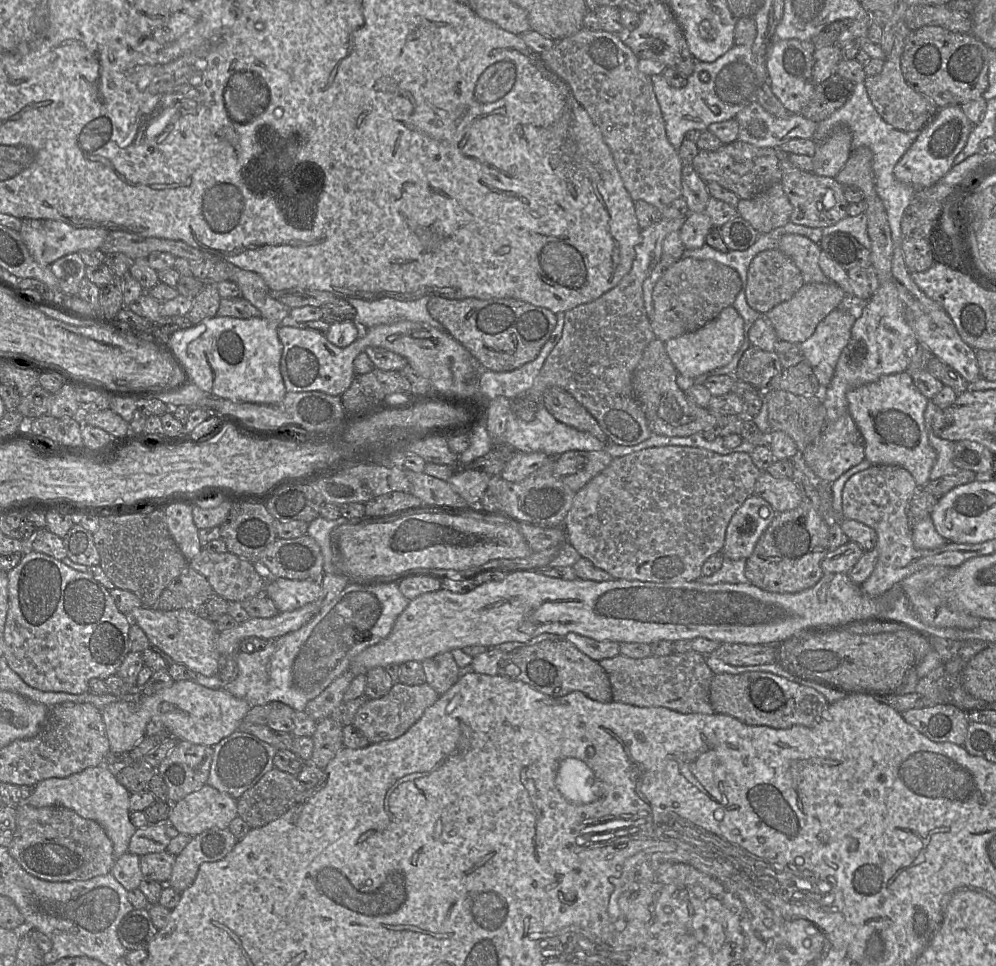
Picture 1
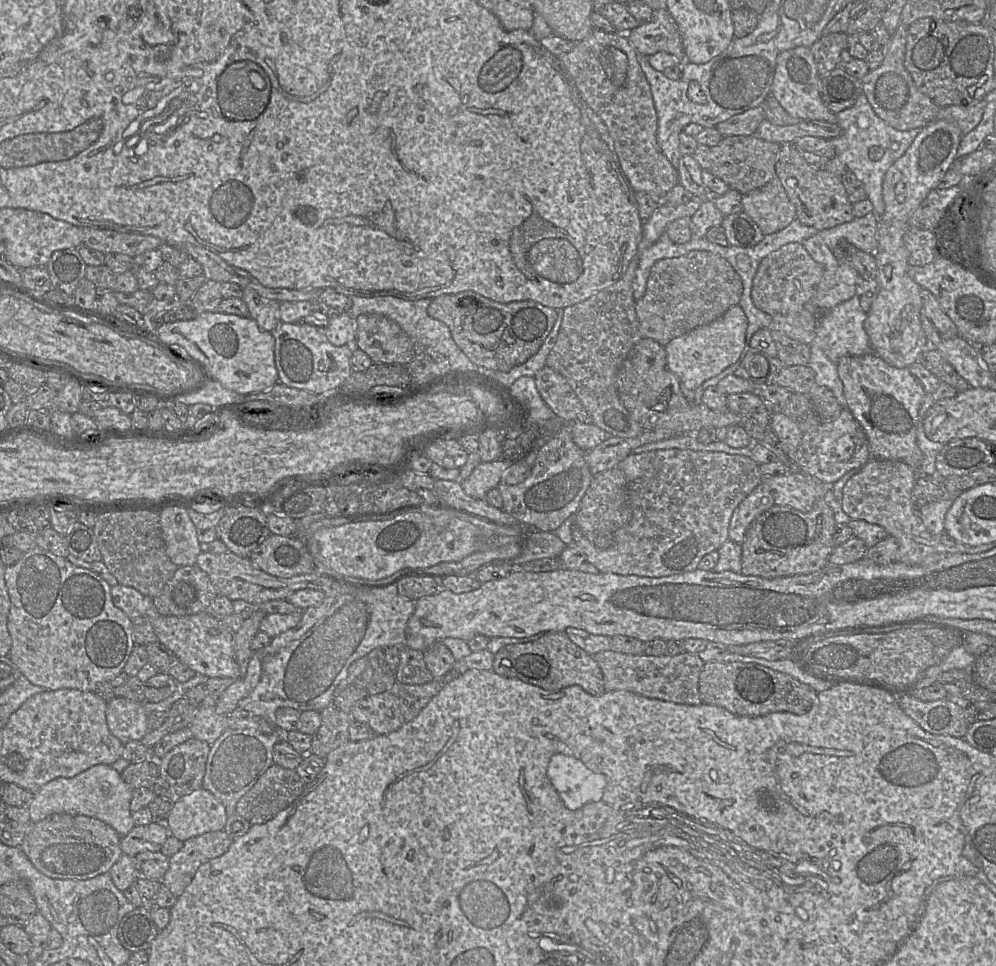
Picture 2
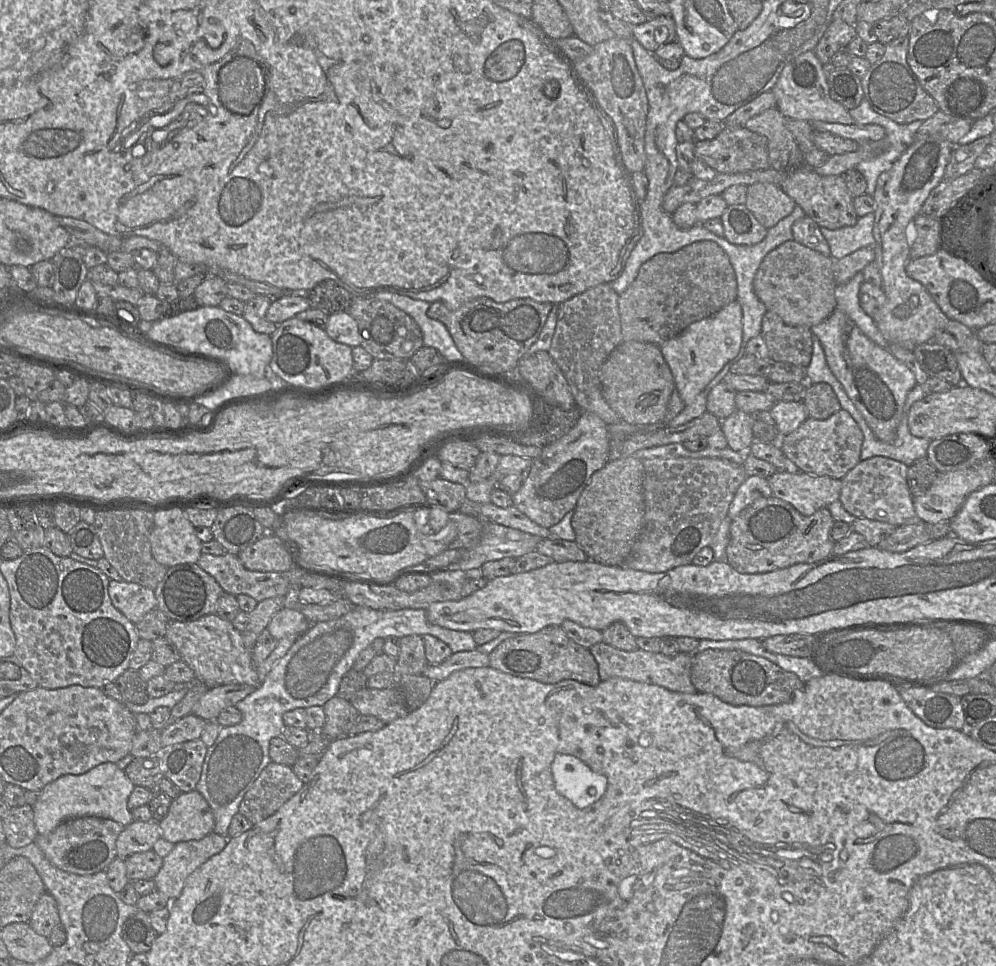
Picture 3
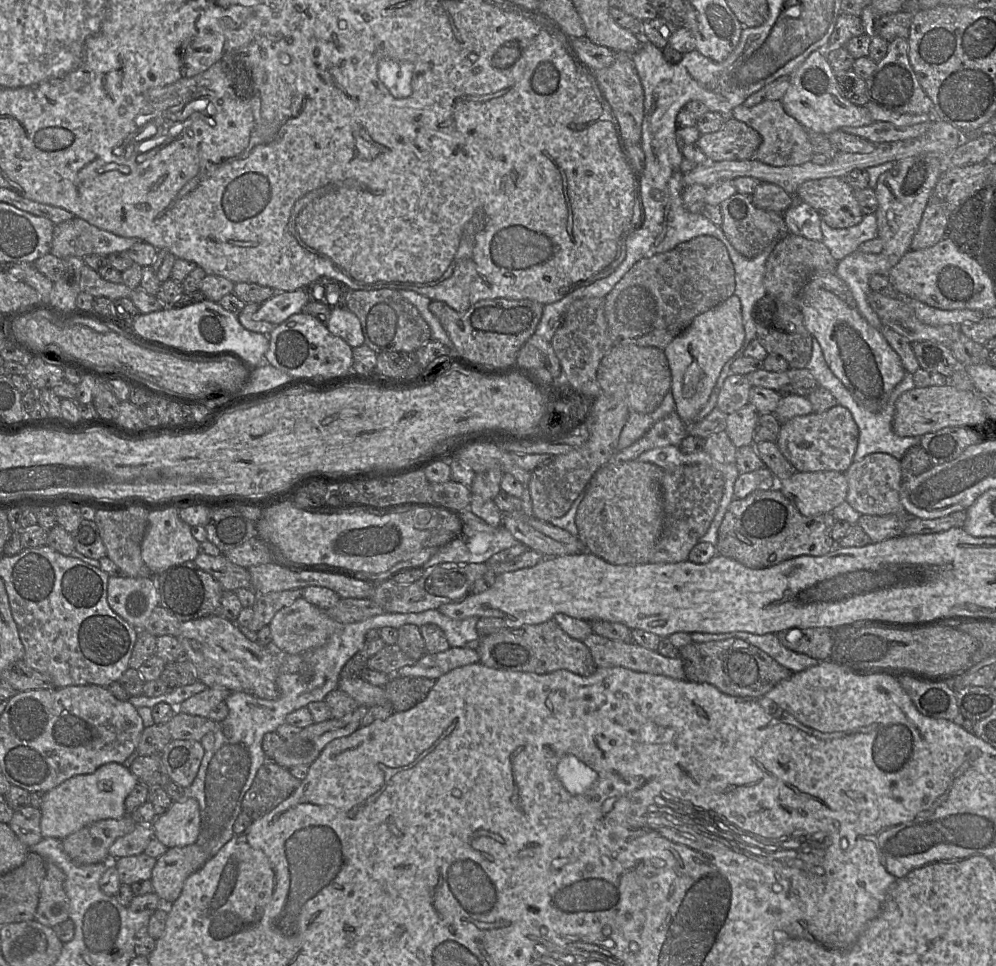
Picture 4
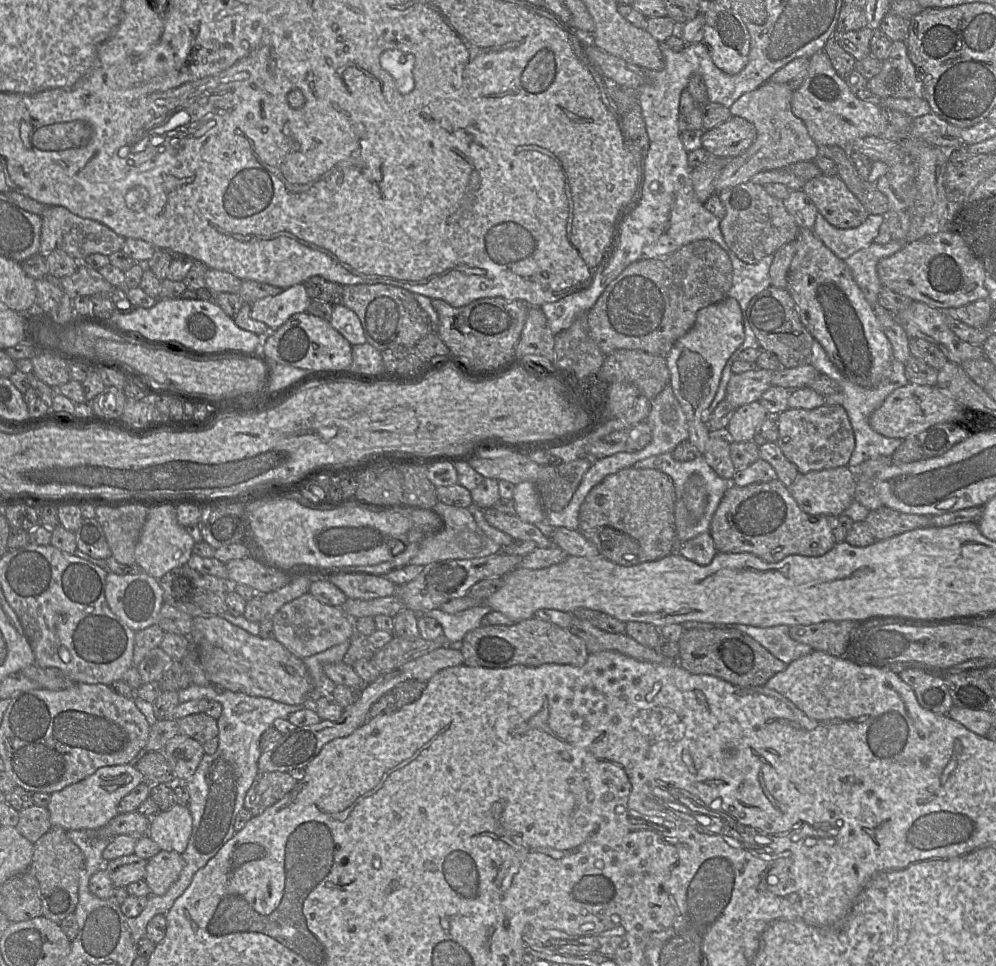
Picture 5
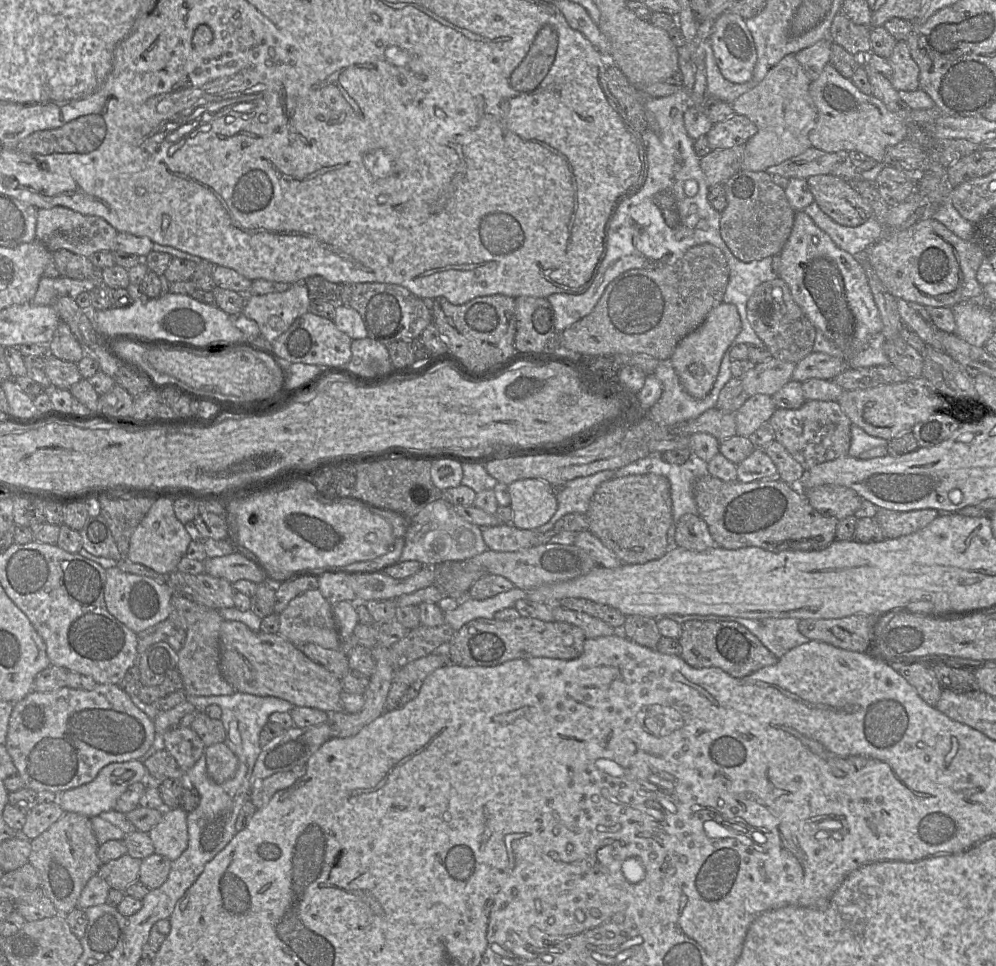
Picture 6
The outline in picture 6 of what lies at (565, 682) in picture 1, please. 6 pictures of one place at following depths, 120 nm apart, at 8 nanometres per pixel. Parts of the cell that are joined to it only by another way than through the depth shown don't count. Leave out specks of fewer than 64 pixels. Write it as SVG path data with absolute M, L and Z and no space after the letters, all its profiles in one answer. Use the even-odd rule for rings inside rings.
M523 617L510 621L479 618L454 632L449 641L449 661L463 667L492 667L522 658L573 660L582 654L584 641L583 630L570 623Z

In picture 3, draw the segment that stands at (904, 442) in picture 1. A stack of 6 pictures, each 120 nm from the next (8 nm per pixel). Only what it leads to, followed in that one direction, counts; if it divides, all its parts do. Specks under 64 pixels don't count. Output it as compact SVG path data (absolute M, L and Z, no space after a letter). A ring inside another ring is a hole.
M835 309L827 319L810 328L818 338L827 364L846 394L861 412L875 436L892 442L903 416L908 393L917 384L914 373L900 360L869 339L842 311Z

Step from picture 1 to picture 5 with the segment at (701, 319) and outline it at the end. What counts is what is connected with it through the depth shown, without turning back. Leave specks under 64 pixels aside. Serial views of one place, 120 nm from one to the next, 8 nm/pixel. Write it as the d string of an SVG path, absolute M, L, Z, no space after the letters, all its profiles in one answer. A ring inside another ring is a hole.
M700 239L659 258L626 267L587 312L589 336L606 356L619 350L641 350L666 357L674 343L694 325L697 312L728 297L732 264L714 241Z

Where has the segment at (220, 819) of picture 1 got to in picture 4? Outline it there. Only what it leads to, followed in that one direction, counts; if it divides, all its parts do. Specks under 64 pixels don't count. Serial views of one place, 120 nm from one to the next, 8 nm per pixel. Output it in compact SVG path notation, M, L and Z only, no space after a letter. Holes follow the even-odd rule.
M186 796L184 800L175 801L162 815L157 816L152 822L154 838L168 848L184 847L196 842L200 827L200 812L196 799Z

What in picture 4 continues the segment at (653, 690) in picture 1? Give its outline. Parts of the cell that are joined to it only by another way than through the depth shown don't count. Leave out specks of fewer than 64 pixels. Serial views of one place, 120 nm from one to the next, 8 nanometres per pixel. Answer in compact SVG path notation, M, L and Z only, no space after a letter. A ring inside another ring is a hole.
M592 633L583 643L589 648L597 667L624 667L637 672L687 680L680 657L668 658L635 642L611 640Z

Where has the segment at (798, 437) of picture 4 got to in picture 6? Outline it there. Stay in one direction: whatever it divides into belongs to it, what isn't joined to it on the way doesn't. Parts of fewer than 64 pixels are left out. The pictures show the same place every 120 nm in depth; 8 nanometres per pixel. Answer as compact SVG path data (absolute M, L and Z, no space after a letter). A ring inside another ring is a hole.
M821 400L806 401L798 409L777 408L769 421L775 440L782 444L806 471L823 462L848 455L851 424L838 401Z

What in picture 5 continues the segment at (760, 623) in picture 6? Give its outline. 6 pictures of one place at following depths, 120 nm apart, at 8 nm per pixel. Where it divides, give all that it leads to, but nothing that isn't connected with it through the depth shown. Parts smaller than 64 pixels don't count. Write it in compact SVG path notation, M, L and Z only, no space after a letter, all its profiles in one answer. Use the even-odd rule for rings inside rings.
M727 624L720 628L736 628L749 635L772 655L786 664L814 651L809 645L793 640L789 635L790 626L756 627L745 624Z

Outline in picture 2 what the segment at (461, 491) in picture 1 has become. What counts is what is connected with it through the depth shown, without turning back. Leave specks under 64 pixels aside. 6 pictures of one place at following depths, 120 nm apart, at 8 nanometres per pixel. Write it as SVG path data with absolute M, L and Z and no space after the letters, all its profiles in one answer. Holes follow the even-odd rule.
M496 459L488 463L480 463L470 476L461 482L464 492L476 499L484 499L488 491L501 482L502 474L513 464L512 461Z

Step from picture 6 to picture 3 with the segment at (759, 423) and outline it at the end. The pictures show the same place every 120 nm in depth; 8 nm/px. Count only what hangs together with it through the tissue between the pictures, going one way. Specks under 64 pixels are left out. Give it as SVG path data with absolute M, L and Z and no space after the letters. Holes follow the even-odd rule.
M736 410L723 419L721 429L727 439L728 447L737 452L746 452L754 442L751 415Z

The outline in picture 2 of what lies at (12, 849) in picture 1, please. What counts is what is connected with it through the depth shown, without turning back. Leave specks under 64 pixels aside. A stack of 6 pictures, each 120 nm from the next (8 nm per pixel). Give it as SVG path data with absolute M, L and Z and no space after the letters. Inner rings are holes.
M55 813L33 823L20 848L34 867L50 878L86 880L108 872L119 860L120 840L115 829L97 818Z

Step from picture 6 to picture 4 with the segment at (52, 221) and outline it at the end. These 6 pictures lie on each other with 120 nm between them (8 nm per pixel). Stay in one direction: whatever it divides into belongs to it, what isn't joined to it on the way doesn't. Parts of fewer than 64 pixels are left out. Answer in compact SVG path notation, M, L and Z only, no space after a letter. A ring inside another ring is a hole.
M79 217L55 224L50 253L65 258L90 254L109 255L128 251L138 238L121 237L100 229Z

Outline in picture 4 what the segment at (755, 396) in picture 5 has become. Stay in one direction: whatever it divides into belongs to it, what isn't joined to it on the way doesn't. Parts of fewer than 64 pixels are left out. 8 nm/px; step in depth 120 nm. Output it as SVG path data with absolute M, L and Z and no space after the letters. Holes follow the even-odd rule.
M730 374L720 389L716 407L730 414L749 403L751 384L746 375Z

